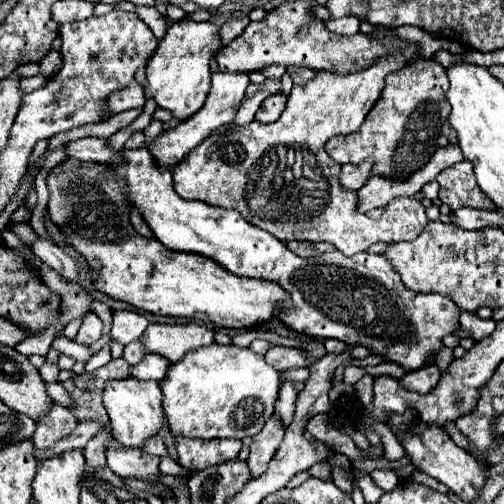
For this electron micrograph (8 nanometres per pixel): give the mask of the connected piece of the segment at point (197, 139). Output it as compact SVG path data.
M223 71L213 73L211 91L209 91L209 97L207 97L203 109L199 109L195 115L191 115L191 119L185 119L183 123L179 123L177 127L173 127L169 131L163 131L155 141L151 141L149 153L151 153L153 161L159 167L173 169L177 163L181 163L185 159L185 155L191 153L191 149L195 149L199 143L203 143L215 129L219 129L221 125L229 125L231 119L235 119L235 111L239 109L239 103L243 99L249 83L251 81L249 81L247 73L223 73Z

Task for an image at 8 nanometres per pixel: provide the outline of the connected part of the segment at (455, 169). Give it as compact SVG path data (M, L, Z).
M461 161L447 167L437 175L437 181L441 185L439 199L445 205L449 205L453 211L459 207L473 207L473 209L487 209L487 211L495 209L491 199L487 199L487 195L479 191L469 161Z

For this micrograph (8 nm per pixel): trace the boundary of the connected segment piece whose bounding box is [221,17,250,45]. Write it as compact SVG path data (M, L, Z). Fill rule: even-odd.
M248 17L242 19L229 19L229 21L221 27L221 39L223 39L223 45L228 45L235 37L241 35L247 23L250 23Z

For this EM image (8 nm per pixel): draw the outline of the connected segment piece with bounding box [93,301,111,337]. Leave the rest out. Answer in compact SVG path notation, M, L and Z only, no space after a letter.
M97 301L97 303L93 303L93 311L99 315L99 319L101 319L103 325L105 325L105 327L103 327L103 335L109 337L109 327L111 327L111 309L109 309L109 305Z

